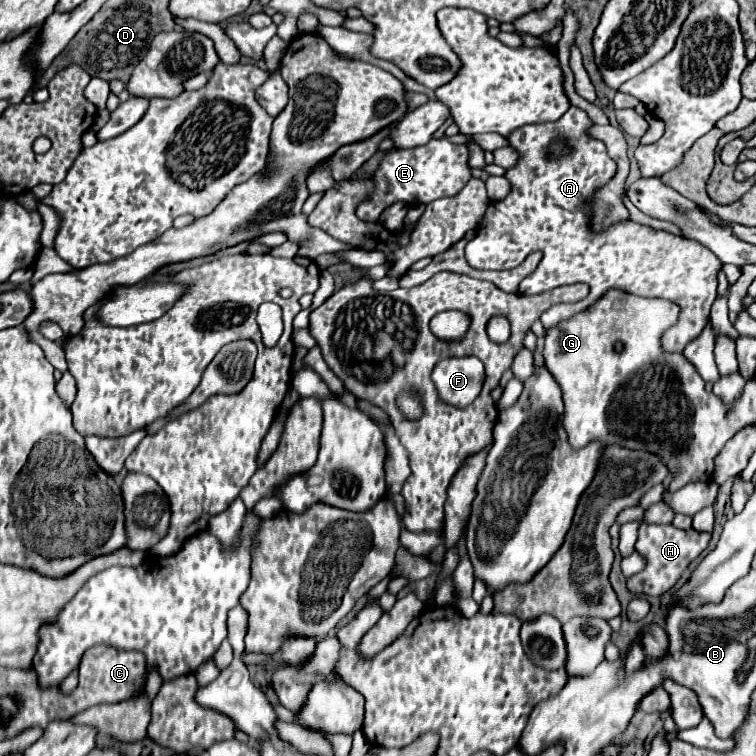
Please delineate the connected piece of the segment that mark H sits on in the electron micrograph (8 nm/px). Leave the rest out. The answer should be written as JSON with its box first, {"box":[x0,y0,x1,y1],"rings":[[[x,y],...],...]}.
{"box":[626,524,710,596],"rings":[[[642,524],[638,542],[636,542],[636,552],[646,560],[646,566],[642,572],[634,574],[628,578],[626,586],[634,596],[660,596],[666,590],[670,590],[676,580],[682,576],[686,566],[708,546],[710,534],[708,532],[696,532],[696,530],[678,530],[672,524]]]}

